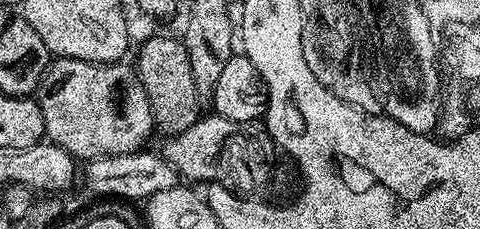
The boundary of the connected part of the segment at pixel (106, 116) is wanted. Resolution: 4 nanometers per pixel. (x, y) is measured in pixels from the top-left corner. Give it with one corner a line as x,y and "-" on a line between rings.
70,57
50,60
49,70
43,75
35,94
37,106
43,111
45,137
52,144
63,147
74,159
85,163
97,157
144,150
147,145
145,140
155,133
153,112
147,99
147,91
143,91
143,83
137,78
136,68
132,64
125,64
100,65

